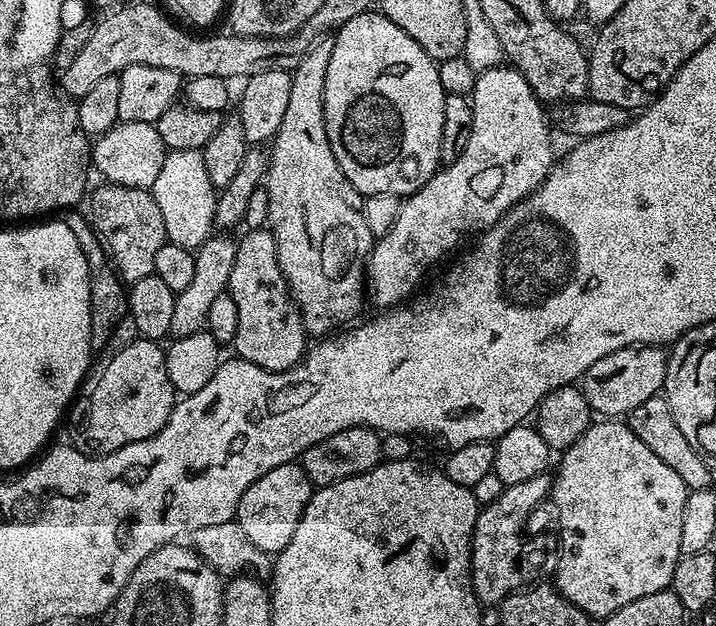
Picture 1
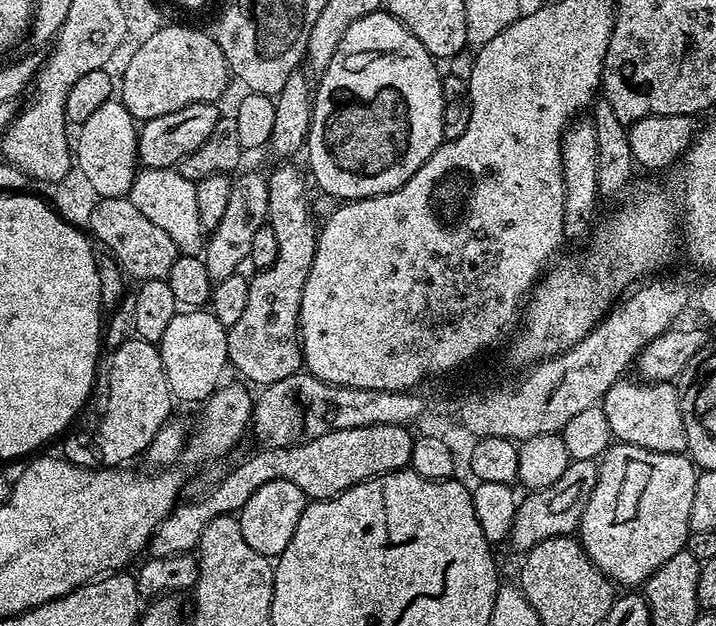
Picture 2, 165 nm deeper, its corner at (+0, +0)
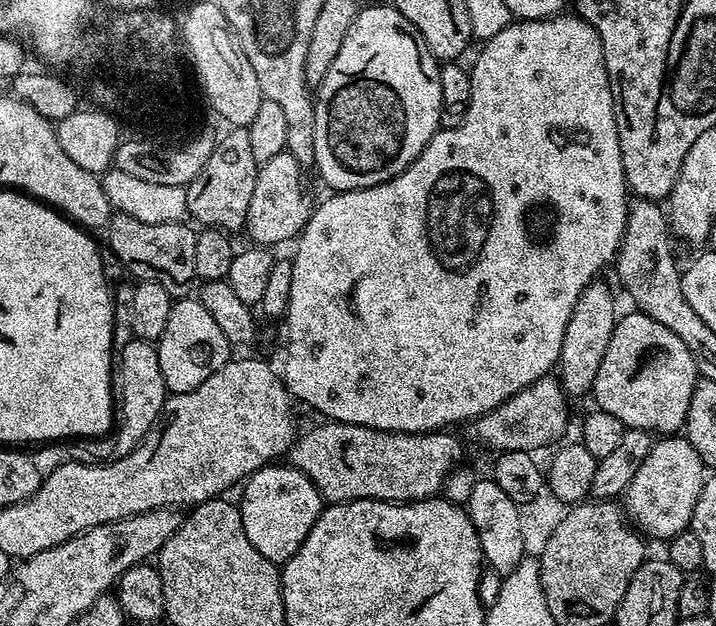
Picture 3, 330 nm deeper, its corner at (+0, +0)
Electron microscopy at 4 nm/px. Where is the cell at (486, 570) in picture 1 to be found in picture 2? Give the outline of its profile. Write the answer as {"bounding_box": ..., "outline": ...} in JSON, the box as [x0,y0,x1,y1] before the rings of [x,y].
{"bounding_box":[510,460,598,554],"outline":[[[572,460],[566,466],[566,474],[554,482],[554,486],[537,488],[527,493],[528,497],[521,499],[516,505],[514,522],[510,533],[510,544],[520,551],[520,554],[527,554],[538,542],[546,538],[555,536],[571,536],[579,527],[581,514],[584,513],[585,506],[590,502],[590,494],[593,493],[594,486],[598,482],[598,464],[595,460]]]}

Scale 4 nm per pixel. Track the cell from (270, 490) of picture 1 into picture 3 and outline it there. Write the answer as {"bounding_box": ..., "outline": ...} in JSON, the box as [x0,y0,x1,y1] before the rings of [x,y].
{"bounding_box":[238,462,322,565],"outline":[[[273,462],[253,472],[243,481],[244,493],[238,499],[238,507],[242,514],[242,526],[246,530],[246,538],[250,538],[250,546],[262,554],[262,558],[273,564],[283,565],[306,542],[306,534],[314,526],[322,511],[320,491],[296,468],[284,462]]]}

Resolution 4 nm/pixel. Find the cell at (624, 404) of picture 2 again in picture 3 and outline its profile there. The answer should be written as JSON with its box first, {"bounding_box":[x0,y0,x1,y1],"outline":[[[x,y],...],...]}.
{"bounding_box":[591,311,698,434],"outline":[[[631,311],[617,319],[614,334],[610,334],[610,346],[606,346],[602,366],[598,366],[598,378],[594,378],[591,390],[591,395],[596,396],[595,407],[606,414],[614,414],[614,418],[618,418],[625,429],[637,428],[653,434],[679,433],[688,422],[690,394],[694,394],[698,379],[696,363],[690,350],[686,350],[686,342],[682,342],[678,334],[666,330],[662,322],[654,322],[654,318],[644,312]]]}

